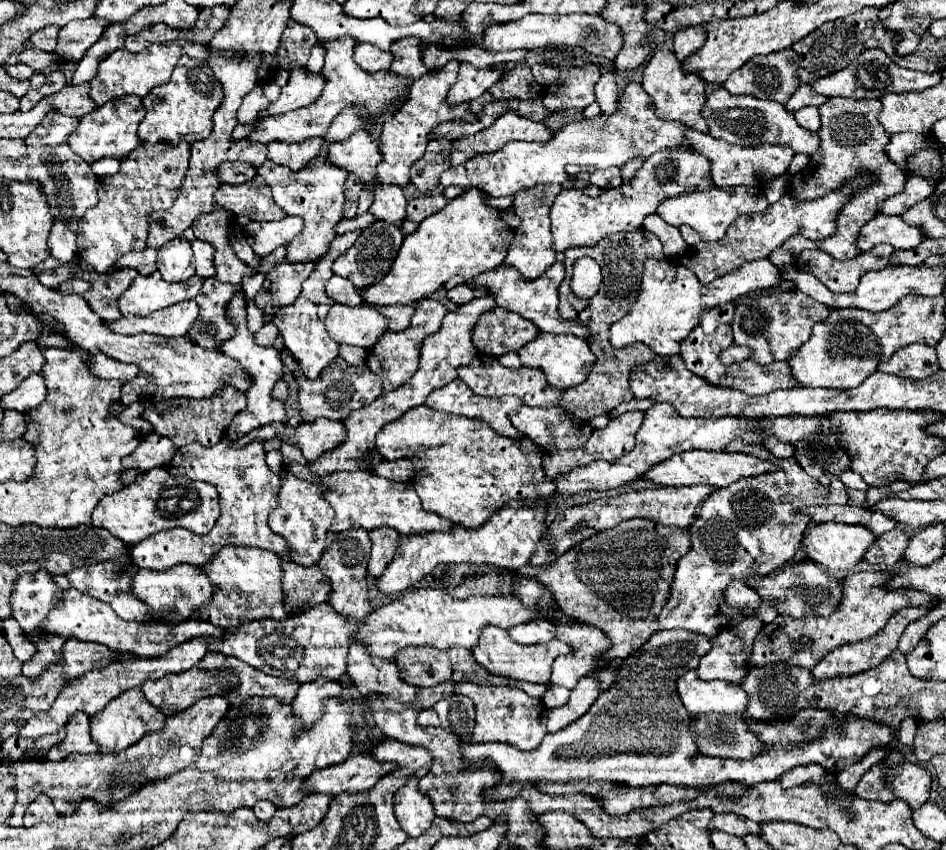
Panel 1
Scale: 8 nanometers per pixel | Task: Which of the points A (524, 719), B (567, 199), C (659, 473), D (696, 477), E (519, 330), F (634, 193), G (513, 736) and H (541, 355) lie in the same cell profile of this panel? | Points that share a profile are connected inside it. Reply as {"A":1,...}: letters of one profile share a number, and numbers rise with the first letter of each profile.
{"A":1,"B":2,"C":3,"D":3,"E":4,"F":2,"G":1,"H":5}

